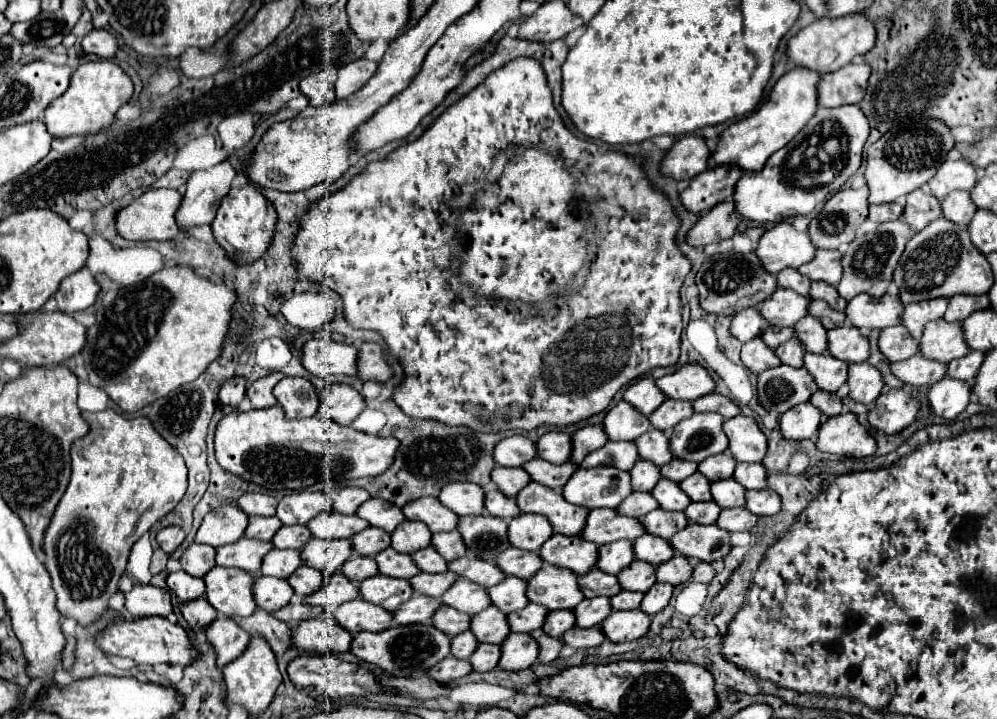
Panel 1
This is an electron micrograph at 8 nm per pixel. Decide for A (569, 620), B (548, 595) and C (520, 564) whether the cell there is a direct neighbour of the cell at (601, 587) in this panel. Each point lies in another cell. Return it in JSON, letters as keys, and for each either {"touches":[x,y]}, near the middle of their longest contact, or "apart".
{"A":"apart","B":{"touches":[580,588]},"C":"apart"}

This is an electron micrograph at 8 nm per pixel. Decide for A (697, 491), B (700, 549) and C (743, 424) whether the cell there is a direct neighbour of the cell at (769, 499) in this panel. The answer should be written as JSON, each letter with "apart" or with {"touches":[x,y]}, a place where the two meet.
{"A":"apart","B":"apart","C":"apart"}

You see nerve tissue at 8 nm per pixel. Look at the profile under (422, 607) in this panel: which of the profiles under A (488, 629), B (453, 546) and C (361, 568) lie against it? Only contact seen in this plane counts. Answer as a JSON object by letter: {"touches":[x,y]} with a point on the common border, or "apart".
{"A":"apart","B":"apart","C":"apart"}

